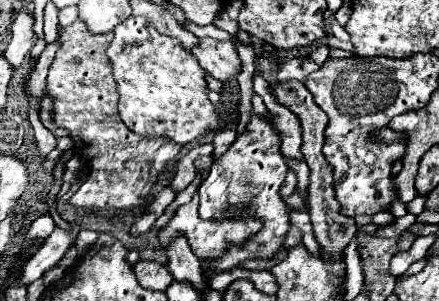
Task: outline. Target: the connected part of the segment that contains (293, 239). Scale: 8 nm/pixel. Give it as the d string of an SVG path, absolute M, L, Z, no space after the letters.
M292 226L286 235L286 240L284 240L284 248L289 250L290 248L300 244L302 239L302 232L297 227Z

